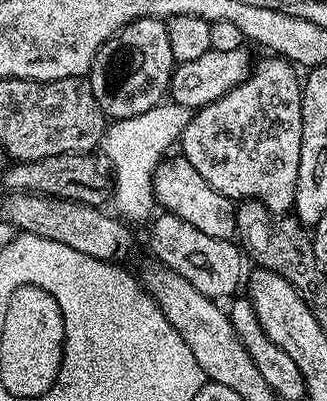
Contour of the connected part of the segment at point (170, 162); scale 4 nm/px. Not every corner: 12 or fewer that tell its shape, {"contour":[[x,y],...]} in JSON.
{"contour":[[183,155],[150,173],[165,213],[235,238],[236,205]]}

